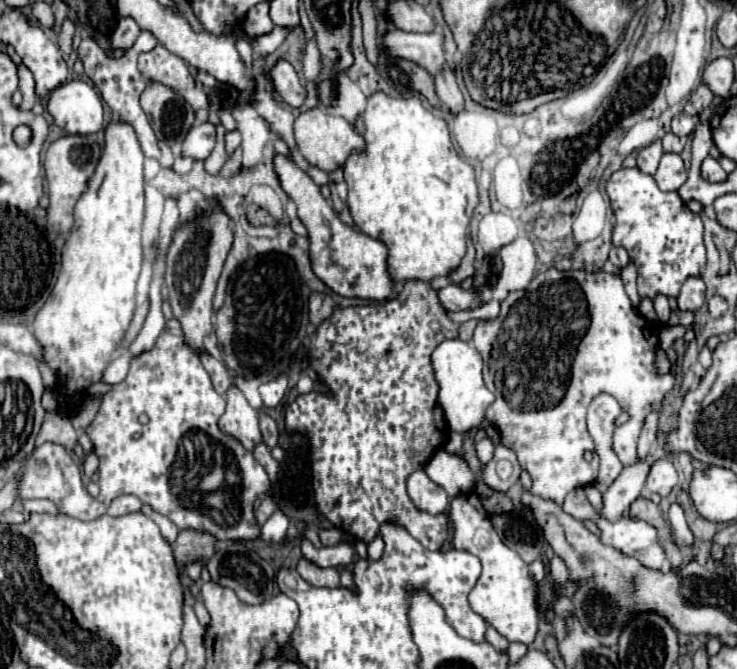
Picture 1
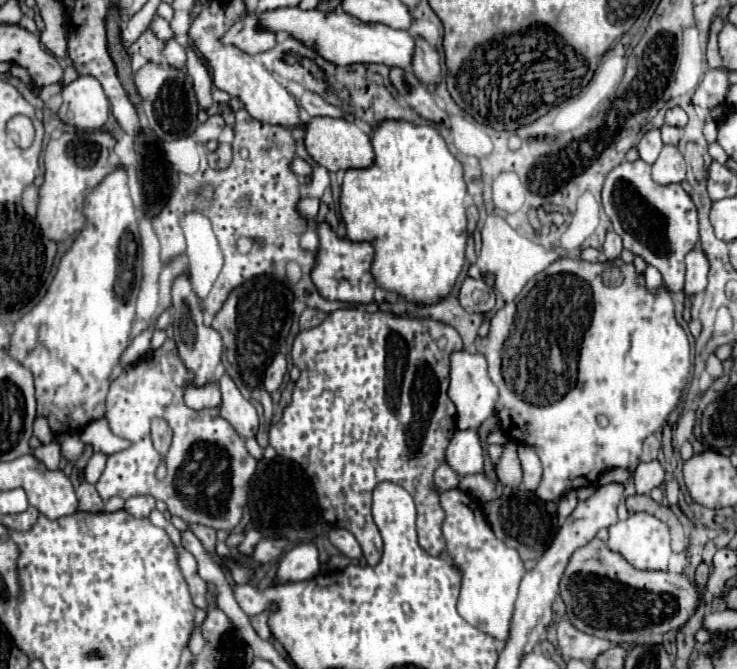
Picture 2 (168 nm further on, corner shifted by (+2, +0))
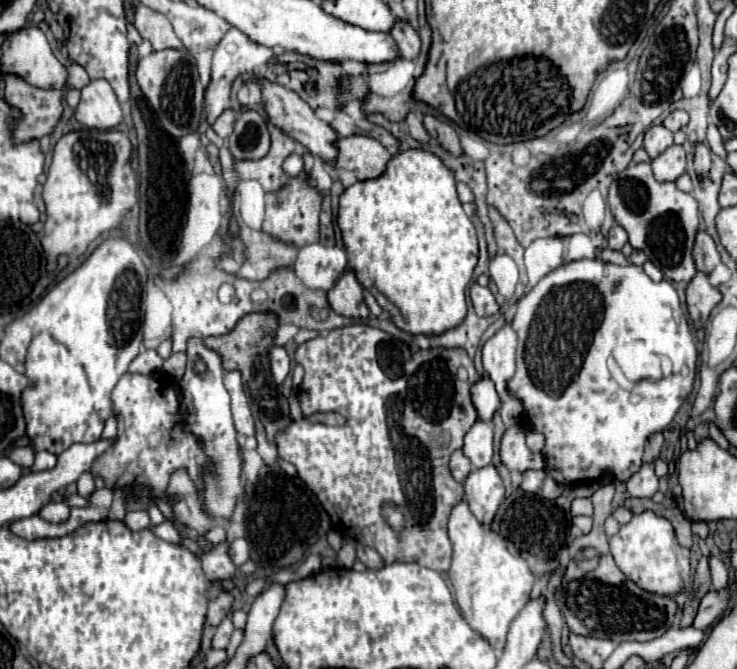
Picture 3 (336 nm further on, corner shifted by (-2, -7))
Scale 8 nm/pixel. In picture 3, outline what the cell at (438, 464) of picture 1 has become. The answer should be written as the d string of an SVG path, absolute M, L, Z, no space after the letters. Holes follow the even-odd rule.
M476 422L464 436L464 456L472 462L472 468L484 468L492 460L492 422Z

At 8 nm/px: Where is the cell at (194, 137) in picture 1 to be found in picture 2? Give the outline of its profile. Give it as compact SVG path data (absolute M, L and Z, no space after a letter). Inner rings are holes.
M212 115L212 117L208 117L208 121L206 121L204 125L200 125L200 127L196 129L194 139L196 139L198 143L206 143L206 141L210 141L210 139L218 139L220 133L222 133L222 129L224 129L224 119L222 119L222 115Z

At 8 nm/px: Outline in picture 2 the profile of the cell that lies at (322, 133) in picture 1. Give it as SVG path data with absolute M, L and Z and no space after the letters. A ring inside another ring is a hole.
M314 117L308 121L306 129L306 149L312 155L312 159L326 167L328 171L338 169L364 169L370 167L374 161L374 151L370 143L370 135L362 131L356 123L350 123L346 119L332 119L332 117Z

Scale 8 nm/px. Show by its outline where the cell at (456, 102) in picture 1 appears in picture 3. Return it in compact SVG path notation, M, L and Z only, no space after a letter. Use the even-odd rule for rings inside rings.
M398 20L394 24L394 28L390 30L390 34L396 40L398 50L400 50L400 54L404 58L412 60L412 58L416 58L420 54L420 36L418 36L418 32L408 22L400 22Z

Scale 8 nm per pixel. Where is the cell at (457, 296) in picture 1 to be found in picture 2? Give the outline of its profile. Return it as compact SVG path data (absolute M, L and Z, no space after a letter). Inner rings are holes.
M466 277L460 287L460 303L468 313L488 313L494 307L494 291L482 279ZM474 295L474 307L472 307Z

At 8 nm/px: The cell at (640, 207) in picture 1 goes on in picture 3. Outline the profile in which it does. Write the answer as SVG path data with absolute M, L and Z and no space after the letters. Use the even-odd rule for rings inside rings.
M650 162L630 164L622 170L610 186L608 204L616 224L620 224L630 238L632 248L642 250L646 258L662 270L664 278L674 282L692 280L696 266L692 260L692 248L696 232L700 228L698 202L694 196L676 188L674 182L658 182L652 176Z

